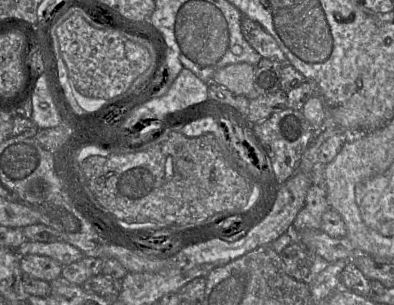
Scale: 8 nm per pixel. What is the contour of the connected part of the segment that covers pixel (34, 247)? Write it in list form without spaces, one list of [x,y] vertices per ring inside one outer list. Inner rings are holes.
[[[26,241],[16,249],[16,252],[19,256],[28,254],[49,256],[58,261],[62,266],[74,263],[84,257],[80,249],[65,241],[51,243]]]

